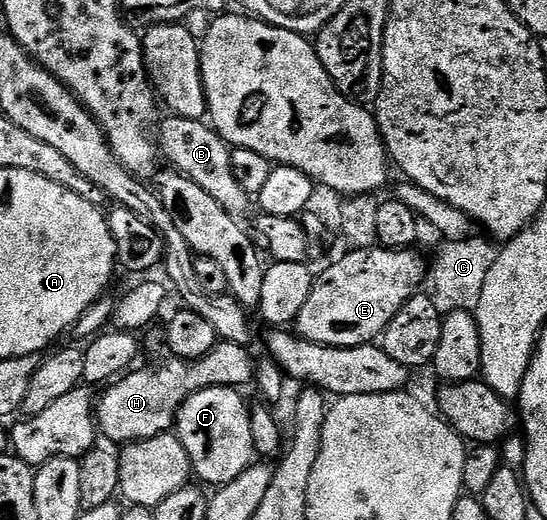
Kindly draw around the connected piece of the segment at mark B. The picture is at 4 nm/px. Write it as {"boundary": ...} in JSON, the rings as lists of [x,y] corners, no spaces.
{"boundary":[[[172,114],[166,117],[159,124],[159,144],[164,159],[166,156],[176,171],[211,194],[227,214],[244,218],[249,212],[251,197],[247,190],[243,190],[243,186],[239,186],[239,178],[235,178],[235,170],[231,166],[231,145],[205,120],[192,120]]]}

